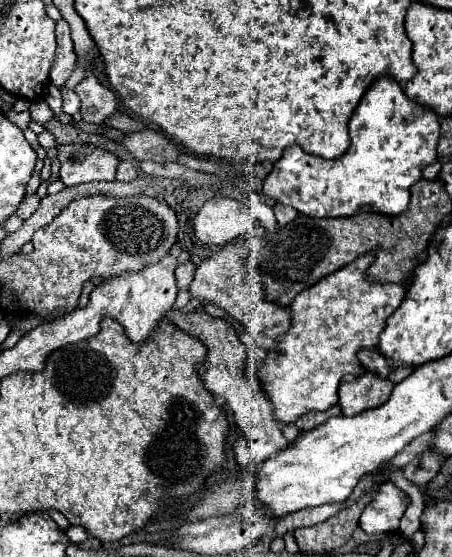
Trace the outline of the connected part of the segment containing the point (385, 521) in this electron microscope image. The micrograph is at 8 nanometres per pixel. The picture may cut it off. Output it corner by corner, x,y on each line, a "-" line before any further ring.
384,482
374,500
364,508
358,526
366,534
390,534
398,530
400,518
408,508
410,498
394,486
394,482

